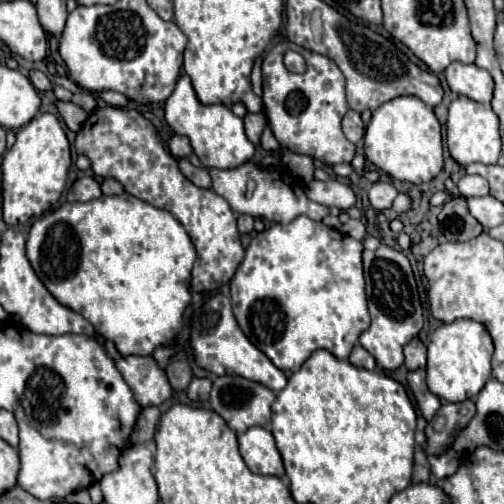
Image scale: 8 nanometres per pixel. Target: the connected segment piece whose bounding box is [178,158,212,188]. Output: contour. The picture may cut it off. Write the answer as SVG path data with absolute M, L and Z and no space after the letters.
M180 158L178 162L180 162L180 170L182 170L182 174L184 174L190 182L194 182L194 184L200 186L200 188L210 188L210 186L212 186L212 182L210 182L210 174L208 174L206 168L194 166L194 164L190 164L190 160L186 160L186 158Z

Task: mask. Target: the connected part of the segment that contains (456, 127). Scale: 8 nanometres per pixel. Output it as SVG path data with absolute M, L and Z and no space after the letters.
M458 96L456 100L452 100L448 108L448 150L460 166L468 166L474 162L496 164L502 152L502 142L498 134L498 116L494 114L494 110L466 96Z

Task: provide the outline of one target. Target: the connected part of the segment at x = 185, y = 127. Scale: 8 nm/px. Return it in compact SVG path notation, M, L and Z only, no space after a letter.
M186 74L179 77L172 96L164 104L164 110L166 110L166 122L170 124L170 128L176 134L188 136L194 154L200 158L200 162L206 168L232 170L234 166L242 166L254 156L254 144L244 134L242 118L238 118L224 104L212 104L212 106L200 104L190 84L190 78Z

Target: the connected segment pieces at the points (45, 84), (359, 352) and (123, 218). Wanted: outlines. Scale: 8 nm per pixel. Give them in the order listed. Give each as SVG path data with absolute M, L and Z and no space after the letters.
M32 68L32 70L30 70L30 82L32 82L40 92L44 92L44 90L50 90L50 88L52 88L52 84L50 84L48 76L46 76L42 70L36 70L36 68Z
M360 344L354 346L354 350L352 350L352 354L350 354L350 362L352 362L354 366L358 366L358 368L376 370L376 360L374 360Z
M120 194L120 196L100 196L96 200L90 200L90 202L66 202L62 204L60 208L44 214L42 218L38 218L32 228L30 228L30 234L28 234L28 240L26 240L26 256L36 272L36 276L44 282L44 286L50 290L50 294L64 306L72 308L74 312L82 314L88 322L92 322L92 326L108 340L112 340L118 348L118 352L122 356L146 356L146 354L152 354L152 350L160 344L172 344L182 328L182 314L184 314L184 308L190 304L190 270L192 270L192 264L196 260L196 250L194 250L194 244L190 242L186 230L182 228L182 224L166 210L160 210L160 208L154 208L152 204L144 202L144 200L138 200L134 198L132 194Z

